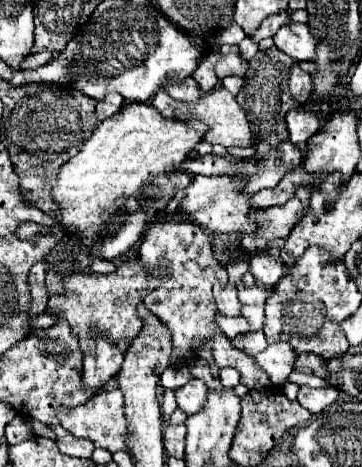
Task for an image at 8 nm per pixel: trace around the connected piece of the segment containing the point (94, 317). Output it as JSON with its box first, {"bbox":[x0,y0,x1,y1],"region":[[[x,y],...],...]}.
{"bbox":[46,259,160,355],"region":[[[140,259],[120,263],[118,269],[110,275],[98,275],[98,273],[74,273],[74,277],[66,277],[66,295],[64,297],[50,297],[46,311],[54,317],[56,323],[66,321],[78,339],[82,355],[94,353],[96,339],[92,335],[92,327],[98,329],[98,335],[110,343],[118,343],[122,339],[134,339],[138,335],[138,329],[142,327],[142,319],[136,313],[136,305],[142,303],[142,297],[146,297],[146,289],[154,289],[160,279],[146,277],[146,271],[142,269]]]}

